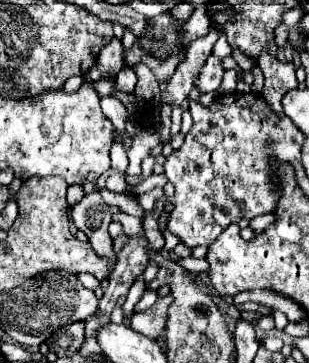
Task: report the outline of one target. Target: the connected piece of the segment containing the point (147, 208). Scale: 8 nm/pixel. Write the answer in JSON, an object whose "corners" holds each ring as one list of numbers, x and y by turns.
{"corners":[[155,187,152,190,138,196,139,204,144,209,145,214,152,212,154,202,156,202,161,194,164,194,163,188]]}

